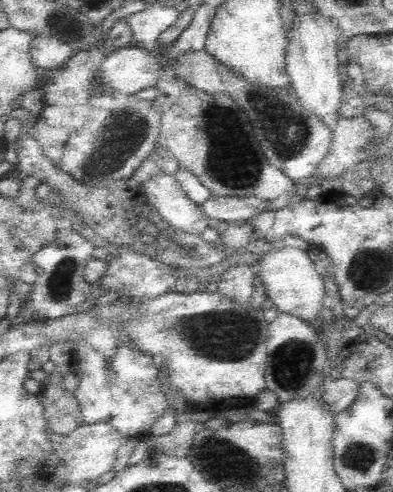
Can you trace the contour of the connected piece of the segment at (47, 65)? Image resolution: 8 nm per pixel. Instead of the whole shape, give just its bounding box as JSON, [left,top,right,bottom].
[29,34,74,72]

